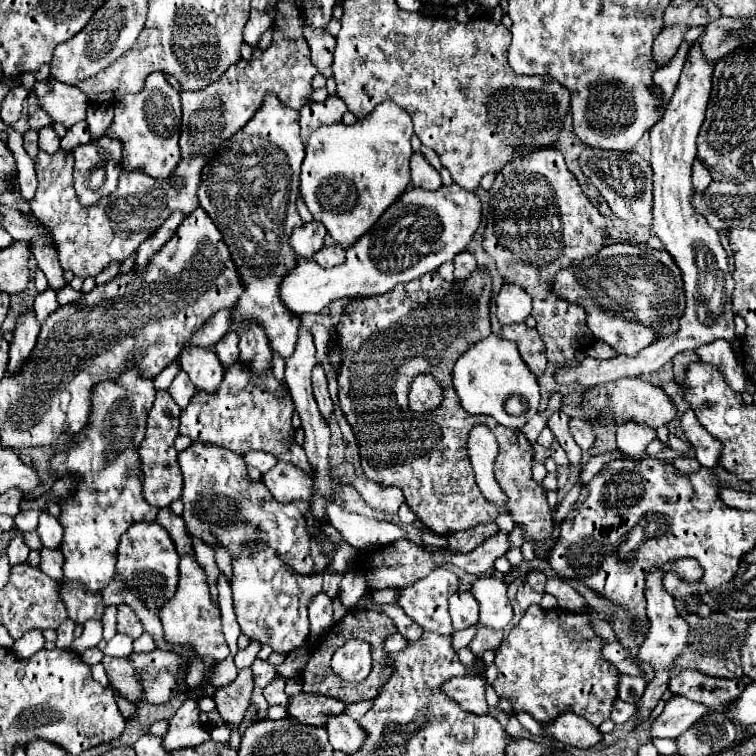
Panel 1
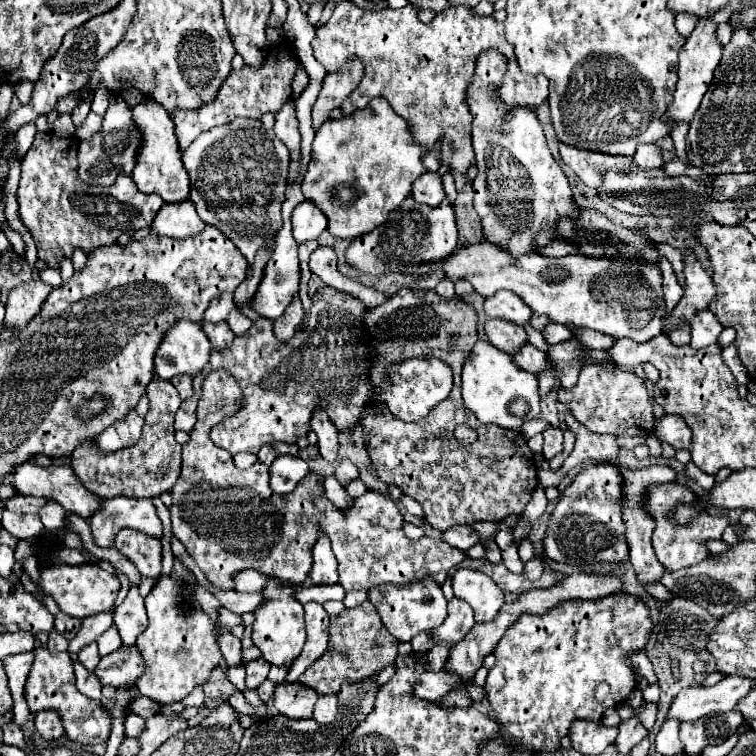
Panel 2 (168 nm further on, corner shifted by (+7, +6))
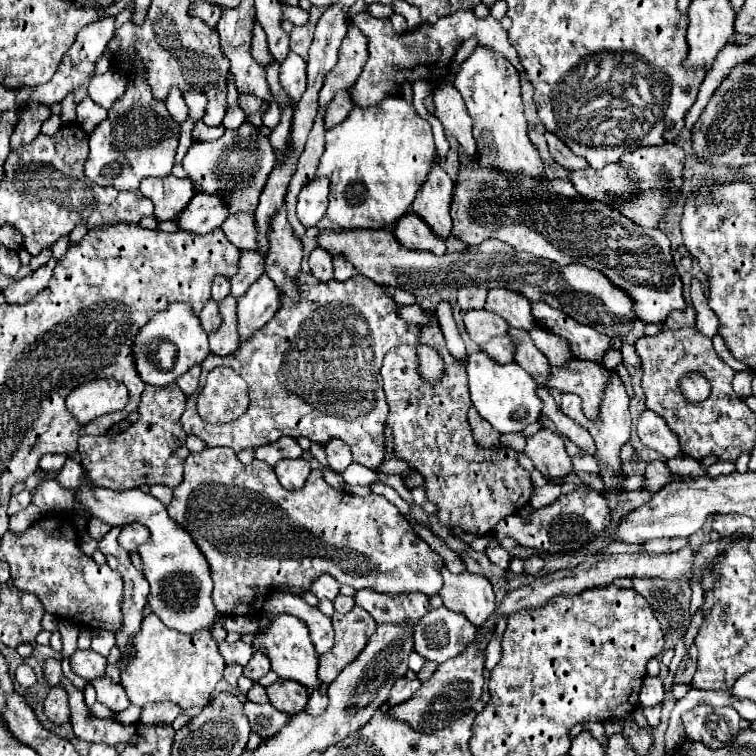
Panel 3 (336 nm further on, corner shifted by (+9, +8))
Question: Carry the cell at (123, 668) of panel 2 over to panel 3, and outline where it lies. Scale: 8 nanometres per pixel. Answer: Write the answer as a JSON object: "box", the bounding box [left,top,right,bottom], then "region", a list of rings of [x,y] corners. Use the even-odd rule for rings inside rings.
{"box":[70,650,108,682],"region":[[[76,650],[70,662],[72,662],[74,674],[86,678],[88,682],[104,676],[106,666],[108,666],[108,660],[102,654],[96,654],[94,650]]]}

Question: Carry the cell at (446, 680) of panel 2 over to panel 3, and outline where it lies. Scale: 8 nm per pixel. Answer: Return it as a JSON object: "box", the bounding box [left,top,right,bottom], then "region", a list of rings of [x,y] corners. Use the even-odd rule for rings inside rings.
{"box":[386,678,422,706],"region":[[[398,678],[396,682],[394,682],[394,686],[392,686],[392,692],[390,692],[390,698],[386,700],[390,706],[396,706],[396,704],[400,704],[400,702],[404,702],[404,700],[408,700],[418,688],[422,686],[422,680],[406,680],[406,678]]]}

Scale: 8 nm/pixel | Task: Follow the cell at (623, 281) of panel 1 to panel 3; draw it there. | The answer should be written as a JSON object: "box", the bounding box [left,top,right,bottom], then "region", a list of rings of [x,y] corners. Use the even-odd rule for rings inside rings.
{"box":[318,230,644,344],"region":[[[322,230],[318,234],[318,244],[328,250],[330,254],[342,254],[344,258],[348,258],[362,276],[374,280],[376,284],[388,284],[400,290],[406,290],[414,296],[426,298],[430,294],[434,294],[438,288],[464,288],[468,284],[476,284],[476,288],[484,288],[484,290],[492,290],[492,288],[508,288],[514,292],[520,292],[522,296],[526,296],[530,302],[546,302],[552,308],[562,310],[564,314],[568,314],[570,318],[584,322],[592,328],[596,328],[598,332],[614,338],[618,336],[622,342],[634,344],[638,338],[644,336],[644,322],[640,318],[634,316],[634,300],[630,298],[630,294],[622,288],[618,288],[616,284],[612,284],[604,274],[600,274],[598,270],[592,270],[588,266],[582,264],[568,264],[568,266],[558,266],[556,262],[548,260],[548,258],[536,258],[528,252],[518,252],[508,244],[502,244],[502,240],[490,238],[484,240],[482,244],[476,246],[466,246],[460,252],[452,252],[452,254],[444,254],[444,256],[432,256],[430,252],[424,250],[406,250],[400,244],[396,244],[396,238],[392,236],[392,232],[386,230]]]}

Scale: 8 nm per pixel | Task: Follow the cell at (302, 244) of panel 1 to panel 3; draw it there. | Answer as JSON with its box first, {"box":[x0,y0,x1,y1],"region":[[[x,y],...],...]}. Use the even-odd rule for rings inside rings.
{"box":[298,180,328,228],"region":[[[310,180],[298,194],[298,220],[310,228],[316,226],[326,214],[328,206],[328,180]]]}

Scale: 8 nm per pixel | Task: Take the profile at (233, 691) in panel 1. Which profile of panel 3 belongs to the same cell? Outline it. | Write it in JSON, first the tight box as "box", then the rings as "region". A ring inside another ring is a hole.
{"box":[210,616,226,644],"region":[[[216,616],[216,620],[214,620],[214,624],[212,624],[212,628],[210,628],[210,634],[212,634],[212,638],[220,644],[220,642],[224,642],[226,640],[226,628],[224,628],[224,620],[226,620],[226,616]]]}

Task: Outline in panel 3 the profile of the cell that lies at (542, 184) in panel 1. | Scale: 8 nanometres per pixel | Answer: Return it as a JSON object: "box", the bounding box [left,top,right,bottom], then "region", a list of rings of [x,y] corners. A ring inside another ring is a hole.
{"box":[454,48,544,180],"region":[[[490,48],[476,50],[462,62],[454,80],[456,90],[462,94],[468,114],[474,122],[474,140],[478,146],[478,164],[496,168],[504,174],[522,174],[534,180],[544,178],[544,162],[538,148],[528,138],[528,122],[520,96],[520,80],[516,68],[498,52]]]}

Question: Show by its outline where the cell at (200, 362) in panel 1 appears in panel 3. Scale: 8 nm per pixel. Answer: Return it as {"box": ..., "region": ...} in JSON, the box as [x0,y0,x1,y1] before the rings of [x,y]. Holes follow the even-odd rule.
{"box":[134,304,210,386],"region":[[[170,304],[166,310],[158,312],[136,336],[134,356],[136,370],[146,384],[164,386],[174,382],[178,376],[188,372],[188,368],[200,364],[210,354],[208,336],[200,326],[198,316],[186,304]]]}

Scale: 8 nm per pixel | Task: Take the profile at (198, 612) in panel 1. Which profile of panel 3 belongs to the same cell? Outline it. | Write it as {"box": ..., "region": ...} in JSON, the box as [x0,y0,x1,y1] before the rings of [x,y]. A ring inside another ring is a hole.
{"box":[120,612,224,710],"region":[[[150,612],[144,616],[140,636],[134,644],[136,658],[120,680],[132,704],[144,706],[148,702],[172,702],[184,710],[208,704],[210,694],[222,680],[224,672],[224,658],[210,632],[198,630],[194,634],[182,634],[168,628],[154,612]]]}

